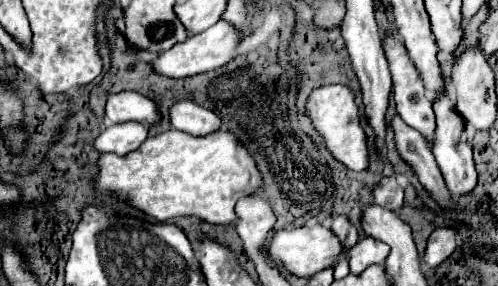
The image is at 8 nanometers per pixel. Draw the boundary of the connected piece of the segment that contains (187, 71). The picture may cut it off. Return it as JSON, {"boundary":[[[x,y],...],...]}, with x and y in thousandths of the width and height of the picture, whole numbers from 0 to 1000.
{"boundary":[[[442,66],[434,87],[426,87],[426,101],[414,101],[410,115],[378,129],[378,143],[369,143],[361,157],[349,157],[345,171],[329,178],[317,206],[305,213],[305,234],[309,234],[313,255],[353,269],[353,276],[394,262],[394,255],[410,255],[410,248],[434,241],[434,234],[454,227],[458,213],[466,213],[470,185],[482,164],[486,143],[490,143],[490,115],[474,87],[466,87],[462,73]]]}

